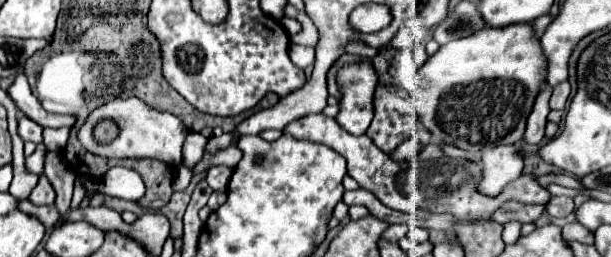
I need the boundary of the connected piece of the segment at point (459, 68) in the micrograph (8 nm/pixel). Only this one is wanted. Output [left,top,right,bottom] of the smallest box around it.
[413,23,547,151]

